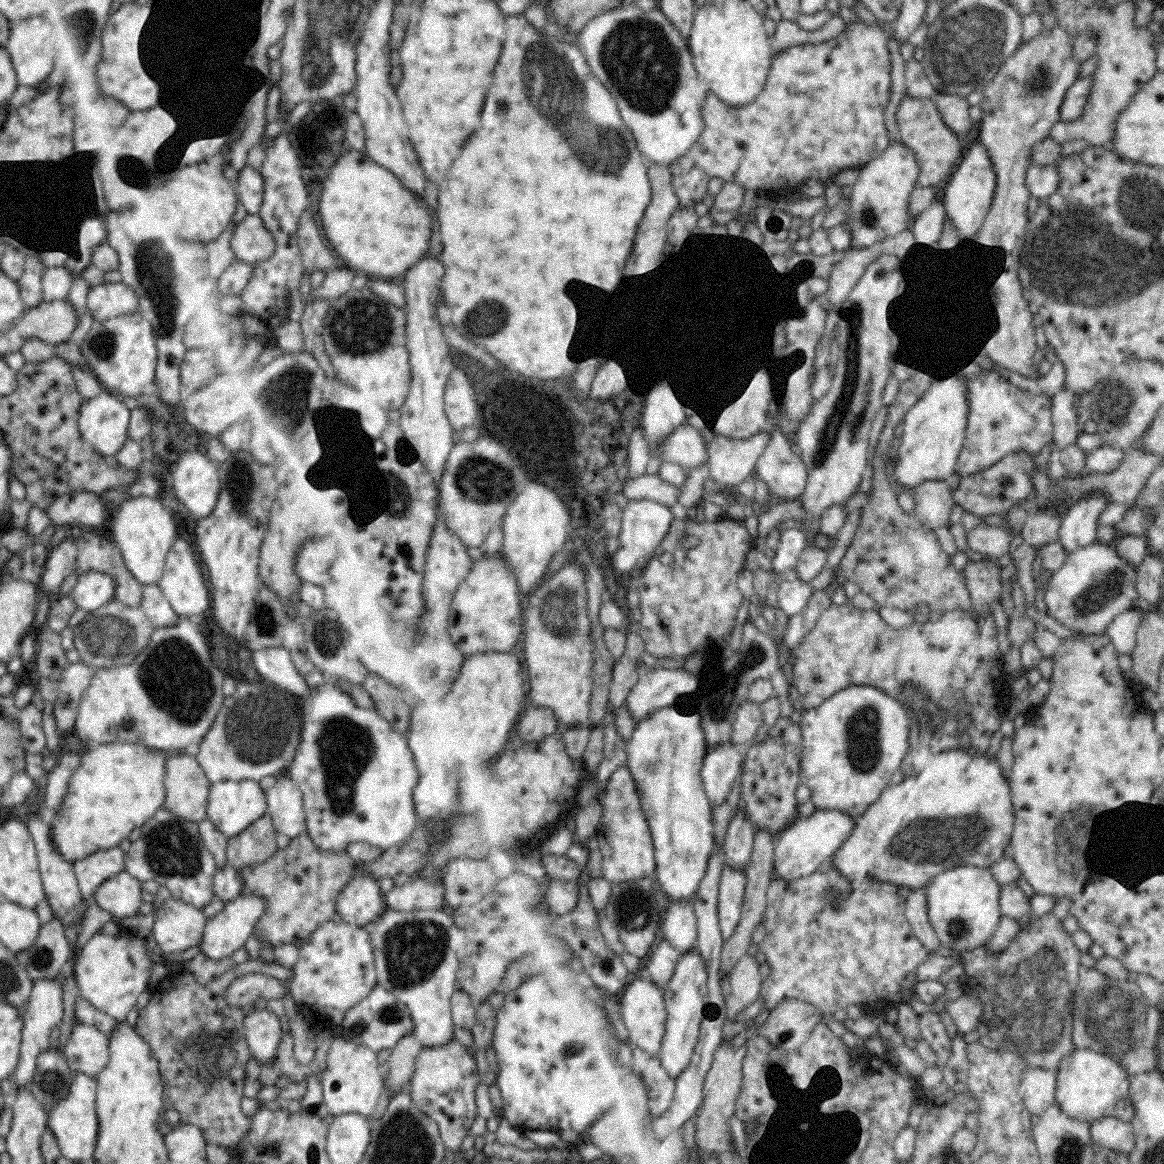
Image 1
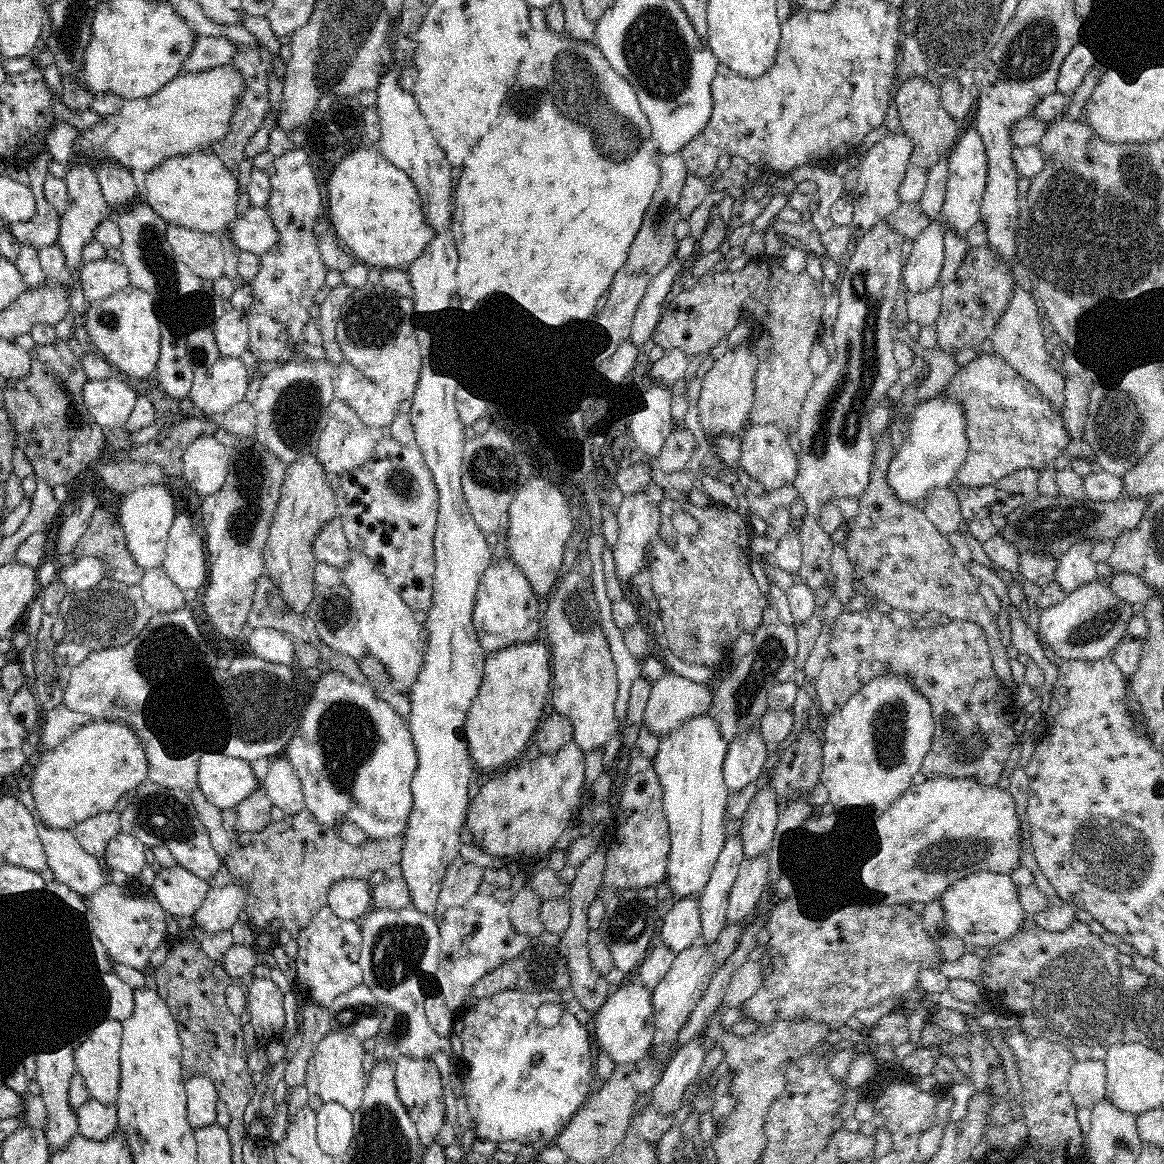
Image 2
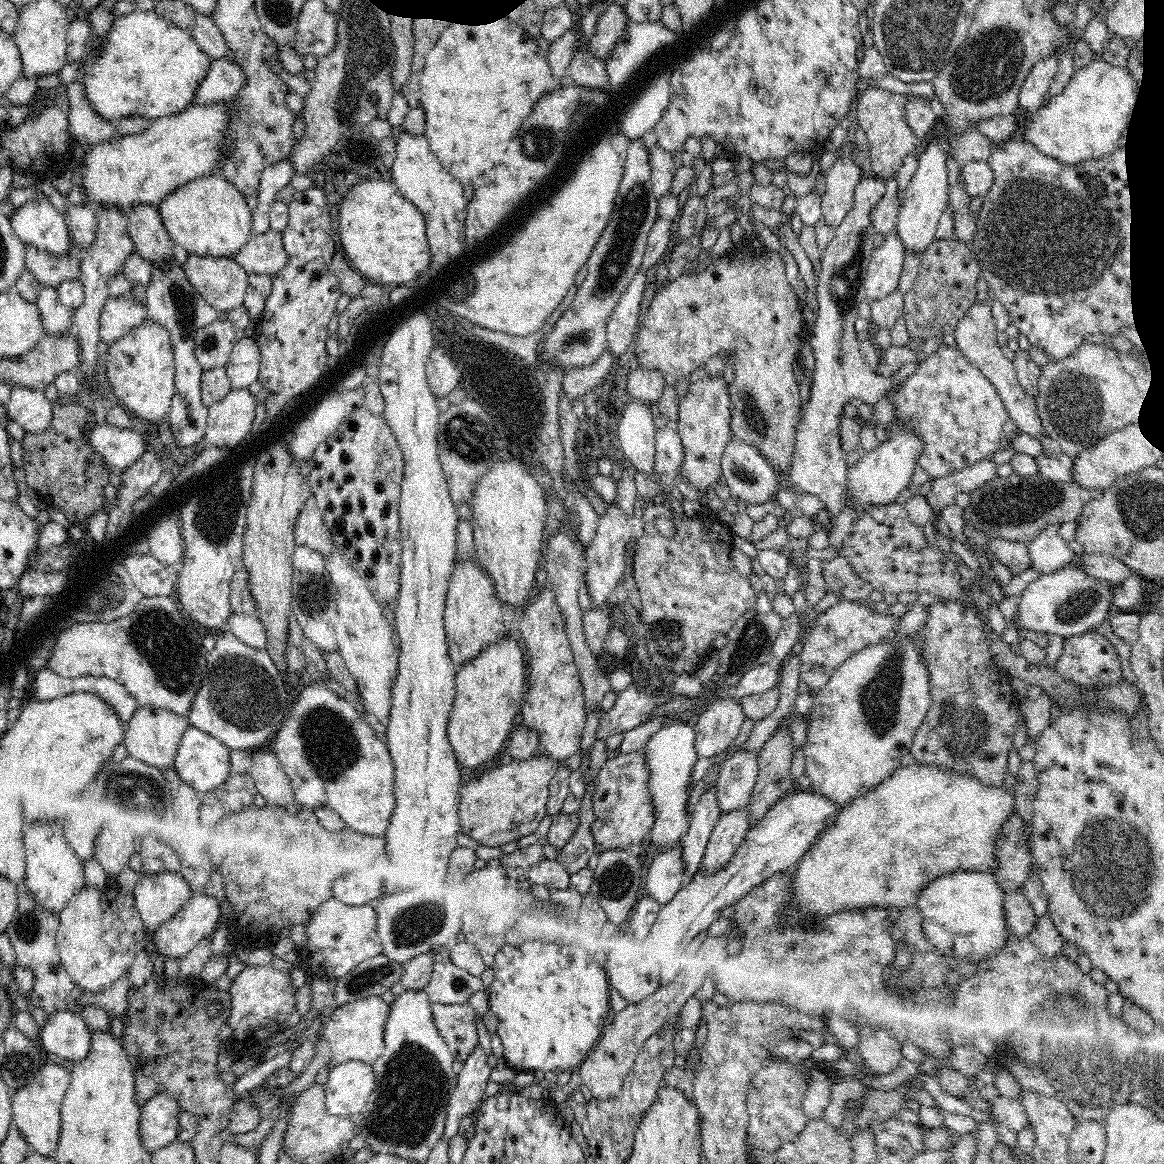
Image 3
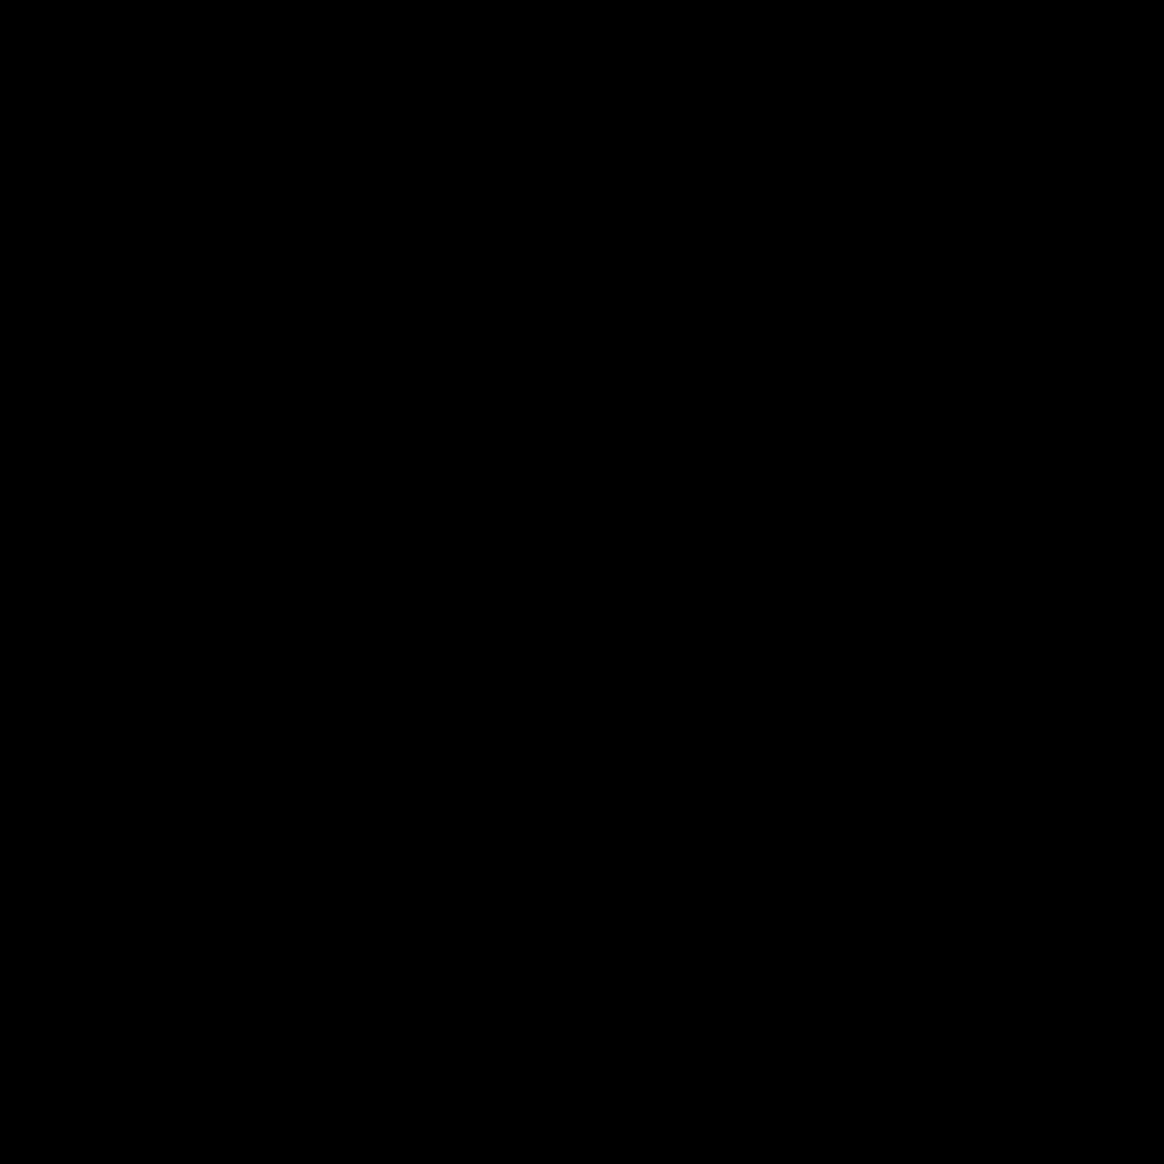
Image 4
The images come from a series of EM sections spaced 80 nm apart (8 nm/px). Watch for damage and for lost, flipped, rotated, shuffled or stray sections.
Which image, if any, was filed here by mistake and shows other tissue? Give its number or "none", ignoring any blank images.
none

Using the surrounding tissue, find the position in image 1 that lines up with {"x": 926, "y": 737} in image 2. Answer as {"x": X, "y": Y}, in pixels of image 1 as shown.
{"x": 904, "y": 734}

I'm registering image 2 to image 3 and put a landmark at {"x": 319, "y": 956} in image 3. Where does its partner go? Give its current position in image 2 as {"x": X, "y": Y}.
{"x": 310, "y": 976}

